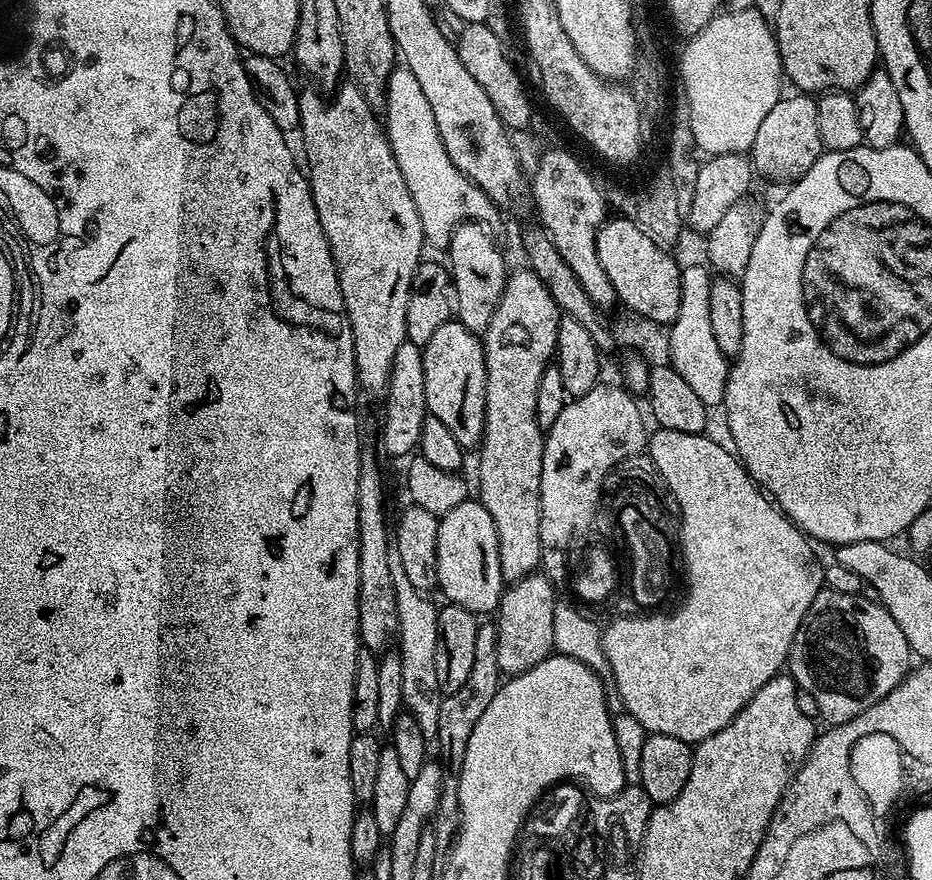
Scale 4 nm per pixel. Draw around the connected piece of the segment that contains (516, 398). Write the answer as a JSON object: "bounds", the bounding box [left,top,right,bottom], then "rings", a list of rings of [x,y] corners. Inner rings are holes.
{"bounds":[478,270,561,582],"rings":[[[531,270],[513,271],[506,283],[504,293],[494,310],[494,318],[490,318],[490,326],[482,333],[484,341],[484,357],[486,358],[486,414],[484,415],[484,438],[478,445],[480,452],[480,493],[478,499],[490,510],[490,518],[494,518],[494,530],[498,530],[498,558],[502,566],[505,581],[515,582],[524,576],[531,576],[541,567],[540,558],[540,479],[542,478],[542,454],[544,453],[545,433],[538,426],[538,418],[534,414],[534,405],[538,403],[538,382],[542,382],[542,374],[553,363],[556,354],[556,339],[560,325],[561,311],[551,297],[550,290]]]}

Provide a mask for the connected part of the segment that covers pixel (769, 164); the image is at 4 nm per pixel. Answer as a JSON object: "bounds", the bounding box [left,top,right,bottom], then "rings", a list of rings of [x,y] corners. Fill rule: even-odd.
{"bounds":[750,94,826,180],"rings":[[[808,94],[781,95],[780,101],[766,114],[762,126],[758,126],[758,134],[754,134],[754,142],[750,149],[752,167],[757,177],[765,176],[768,180],[799,180],[826,149],[822,142],[822,134],[818,134],[818,106],[816,100]]]}

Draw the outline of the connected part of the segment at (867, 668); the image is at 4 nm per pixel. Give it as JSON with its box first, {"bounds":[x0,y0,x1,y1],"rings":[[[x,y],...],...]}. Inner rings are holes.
{"bounds":[786,586,913,726],"rings":[[[825,586],[814,598],[814,602],[810,602],[806,618],[802,618],[802,626],[792,643],[786,668],[795,680],[797,689],[811,694],[814,702],[818,702],[819,719],[825,720],[825,725],[835,726],[858,718],[858,714],[870,710],[870,706],[879,700],[884,700],[890,690],[902,683],[913,664],[913,650],[902,635],[902,630],[898,630],[898,622],[890,618],[883,604],[868,600],[862,594],[838,594],[838,590],[830,590]]]}

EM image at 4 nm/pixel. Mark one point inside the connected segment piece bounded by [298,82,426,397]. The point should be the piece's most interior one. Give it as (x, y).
(371, 224)

